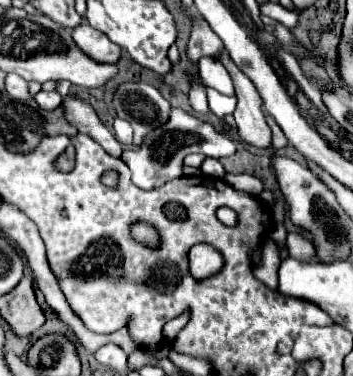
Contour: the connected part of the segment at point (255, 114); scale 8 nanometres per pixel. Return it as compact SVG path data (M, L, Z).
M223 56L221 62L225 64L225 68L229 70L233 84L235 84L235 92L237 92L237 108L233 112L233 118L237 122L237 132L239 138L245 140L251 146L257 148L269 148L271 146L271 128L265 122L263 116L263 102L255 90L255 86L251 86L251 80L231 62L229 56Z

